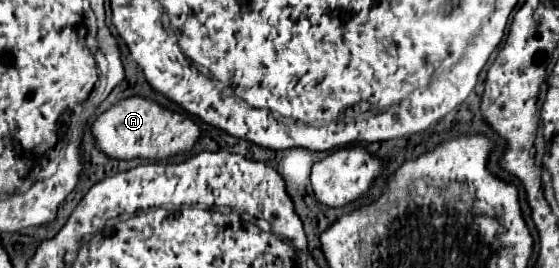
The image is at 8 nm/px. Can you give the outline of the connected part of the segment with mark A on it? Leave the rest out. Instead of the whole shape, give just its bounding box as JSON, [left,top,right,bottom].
[92,97,200,159]

